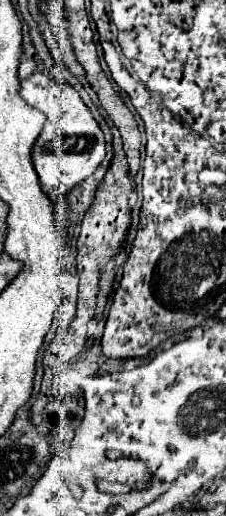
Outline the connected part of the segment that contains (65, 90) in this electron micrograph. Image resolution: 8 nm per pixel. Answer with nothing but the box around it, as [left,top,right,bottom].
[19,71,105,193]

